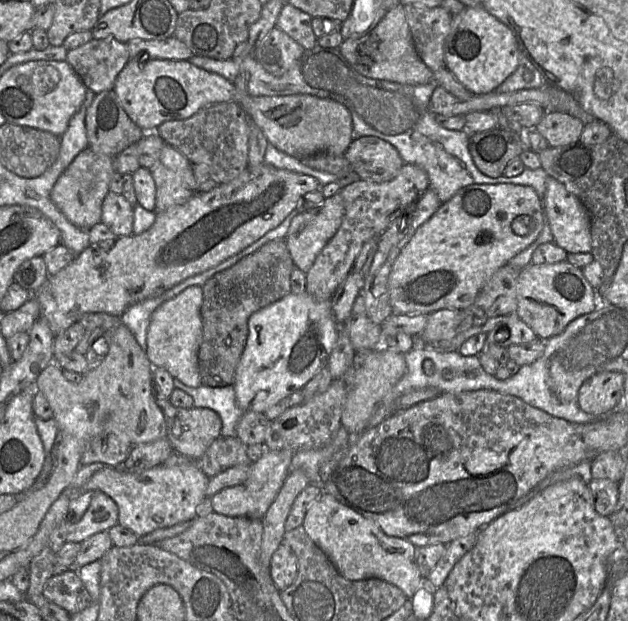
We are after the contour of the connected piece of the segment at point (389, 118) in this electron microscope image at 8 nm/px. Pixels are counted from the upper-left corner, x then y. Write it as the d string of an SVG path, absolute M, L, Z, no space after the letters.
M316 44L312 49L305 49L300 59L285 74L279 77L274 76L270 74L269 72L267 72L262 67L262 65L254 58L253 55L247 55L245 57L239 57L237 59L228 59L228 60L217 60L217 59L213 59L213 58L209 58L205 56L194 55L193 57L189 59L189 62L194 64L198 68L204 69L209 72L217 73L232 82L234 82L235 78L240 73L242 72L248 73L250 76L247 82L247 89L248 89L248 93L252 96L288 96L288 95L297 95L297 94L309 94L309 95L314 95L320 98L329 98L329 99L338 101L339 103L346 106L351 113L354 139L358 137L362 137L362 136L376 136L376 137L379 137L391 143L397 149L397 151L399 152L405 164L417 165L426 172L429 178L429 189L433 190L437 194L442 204L447 202L458 190L466 186L472 185L472 184L503 184L503 183L508 184L508 183L511 183L511 184L531 186L536 191L538 197L542 201L542 206L543 206L543 198L544 198L544 193L545 193L545 182L546 182L546 178L548 177L548 174L545 172L545 170L542 167L539 167L537 169L525 168L519 175L514 176L514 177L506 177L502 175L497 178L491 178L483 174L474 164L471 154L469 152L468 143L469 143L470 134L466 130L449 130L449 129L442 127L436 120L437 114L435 114L430 109L431 96L437 85L434 82L430 82L428 84L421 84L421 85L408 85L408 84L395 83L395 82L391 82L387 80L367 78L359 74L352 67L352 65L341 54L339 48L324 48L324 47L319 46L318 44Z

